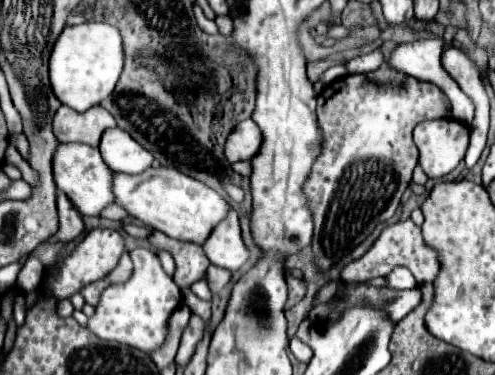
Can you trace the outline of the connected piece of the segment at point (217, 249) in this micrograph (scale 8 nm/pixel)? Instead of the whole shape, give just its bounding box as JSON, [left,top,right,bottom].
[202,208,248,272]

